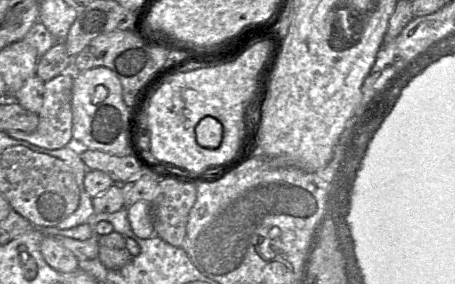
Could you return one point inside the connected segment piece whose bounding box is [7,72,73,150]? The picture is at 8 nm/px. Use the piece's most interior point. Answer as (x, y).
(54, 130)

